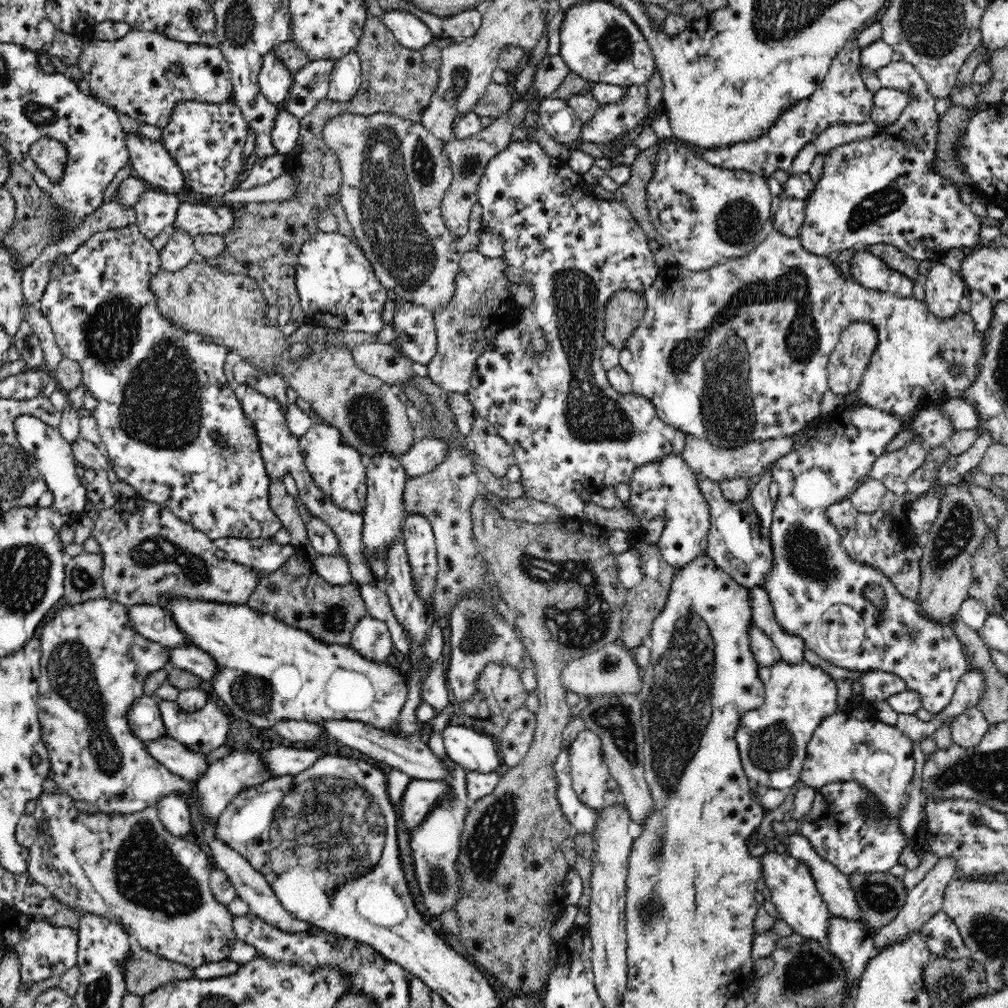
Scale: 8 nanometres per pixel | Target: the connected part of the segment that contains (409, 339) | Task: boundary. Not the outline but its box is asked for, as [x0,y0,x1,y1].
[393,302,437,364]

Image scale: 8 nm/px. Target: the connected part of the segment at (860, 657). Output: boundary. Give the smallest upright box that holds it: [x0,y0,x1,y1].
[763,404,970,714]

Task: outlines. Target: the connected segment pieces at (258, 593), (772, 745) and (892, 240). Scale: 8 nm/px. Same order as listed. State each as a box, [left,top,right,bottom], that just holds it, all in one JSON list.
[[247,554,367,646],[735,659,839,789],[798,59,985,262]]

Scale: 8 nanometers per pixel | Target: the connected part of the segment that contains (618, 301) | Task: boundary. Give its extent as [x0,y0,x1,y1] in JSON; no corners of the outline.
[604,290,647,349]

